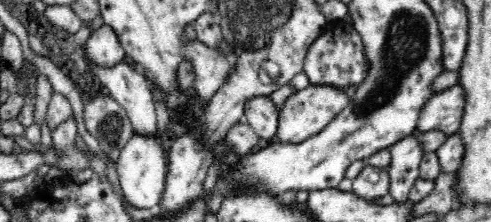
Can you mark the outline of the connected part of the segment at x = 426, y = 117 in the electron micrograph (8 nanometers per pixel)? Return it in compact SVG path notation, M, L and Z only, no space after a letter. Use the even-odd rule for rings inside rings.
M459 84L434 93L418 116L416 130L423 133L440 130L446 136L458 133L466 103L466 93Z

